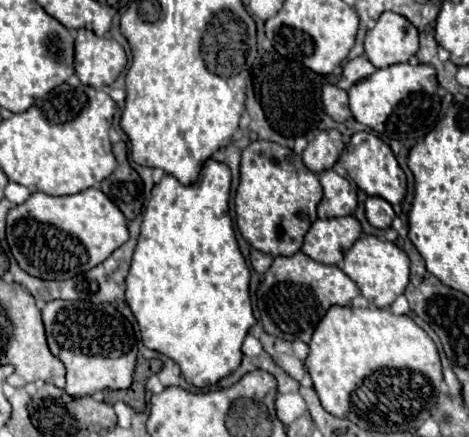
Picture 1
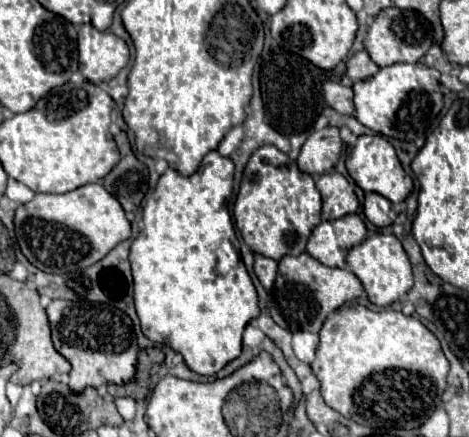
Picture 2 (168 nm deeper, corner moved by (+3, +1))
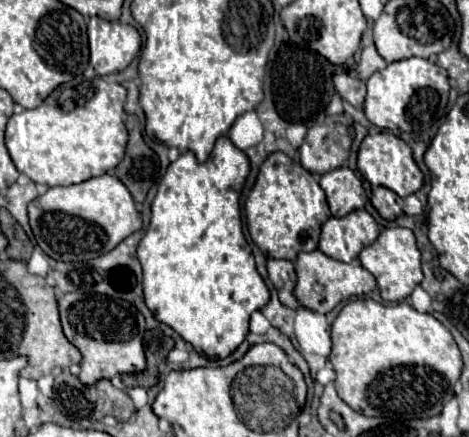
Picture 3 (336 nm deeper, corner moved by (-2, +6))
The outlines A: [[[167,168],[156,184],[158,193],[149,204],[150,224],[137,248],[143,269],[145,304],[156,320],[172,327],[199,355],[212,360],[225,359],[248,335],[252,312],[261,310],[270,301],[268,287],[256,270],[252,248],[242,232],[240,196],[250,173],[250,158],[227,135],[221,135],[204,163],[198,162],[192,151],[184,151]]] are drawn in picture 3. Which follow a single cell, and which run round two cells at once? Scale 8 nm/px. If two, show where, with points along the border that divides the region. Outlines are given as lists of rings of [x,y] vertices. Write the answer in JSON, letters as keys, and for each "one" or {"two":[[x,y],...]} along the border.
{"A":"one"}

